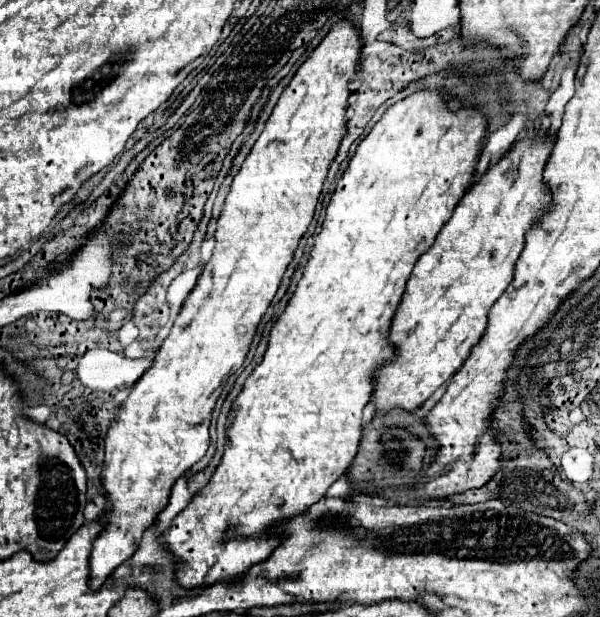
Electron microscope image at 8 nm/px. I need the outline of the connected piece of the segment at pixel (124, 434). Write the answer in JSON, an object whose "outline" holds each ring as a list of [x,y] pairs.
{"outline":[[[338,21],[330,33],[322,39],[322,43],[312,51],[312,55],[300,65],[300,69],[296,71],[296,75],[292,77],[290,85],[284,89],[284,93],[280,95],[270,119],[266,121],[266,127],[260,135],[260,139],[254,143],[250,155],[246,157],[246,161],[242,163],[242,169],[236,173],[234,181],[232,181],[232,189],[224,201],[224,207],[222,207],[222,213],[220,213],[220,219],[218,219],[218,227],[216,227],[216,247],[214,247],[214,253],[210,257],[210,261],[206,263],[202,275],[198,277],[198,283],[196,287],[192,289],[192,293],[186,297],[178,317],[174,319],[174,325],[168,333],[168,337],[162,341],[154,361],[152,361],[152,367],[144,373],[144,377],[134,385],[134,389],[130,391],[128,399],[120,405],[118,409],[118,415],[116,415],[116,423],[108,429],[108,435],[106,435],[106,457],[104,457],[104,469],[102,469],[102,485],[104,485],[104,491],[106,491],[106,497],[110,501],[110,505],[106,507],[104,515],[106,515],[106,529],[102,529],[102,537],[98,537],[98,541],[94,541],[94,549],[90,553],[90,585],[94,585],[94,589],[98,589],[98,585],[102,585],[102,581],[106,581],[106,577],[116,571],[124,561],[128,561],[132,555],[134,555],[134,549],[138,549],[138,541],[142,539],[142,533],[156,521],[158,513],[168,505],[168,499],[170,499],[170,489],[172,485],[176,483],[176,479],[180,475],[184,475],[194,463],[198,463],[204,455],[206,455],[206,449],[208,449],[208,427],[210,427],[210,417],[212,417],[212,409],[216,405],[216,399],[218,395],[222,393],[222,385],[226,383],[226,379],[238,369],[242,367],[244,363],[244,357],[250,349],[250,343],[252,343],[252,337],[256,333],[256,327],[262,319],[262,315],[266,313],[272,297],[276,295],[278,291],[278,285],[280,285],[280,279],[288,267],[288,263],[292,261],[294,257],[294,251],[298,247],[298,241],[300,237],[306,233],[312,217],[314,217],[314,209],[316,209],[316,203],[318,203],[318,195],[322,191],[322,183],[328,175],[328,167],[330,163],[334,161],[336,153],[338,153],[338,147],[340,147],[340,141],[342,137],[346,135],[346,119],[344,119],[344,113],[346,113],[346,105],[348,105],[348,97],[350,97],[350,91],[348,91],[348,81],[350,77],[356,73],[356,65],[360,61],[360,49],[362,49],[362,41],[360,41],[360,35],[358,31],[348,23],[348,21]]]}

